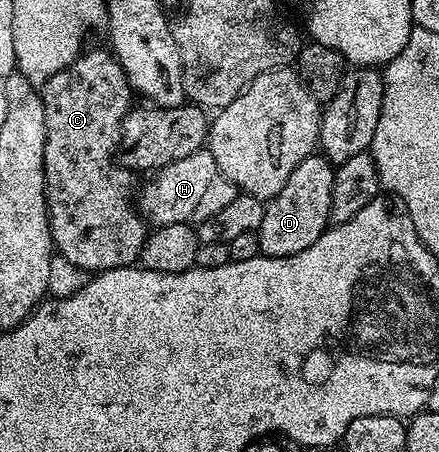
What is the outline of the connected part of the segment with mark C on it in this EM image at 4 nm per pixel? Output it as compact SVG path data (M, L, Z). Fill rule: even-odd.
M87 48L75 62L69 63L64 70L57 72L44 83L41 93L45 108L43 171L47 181L47 215L54 249L88 272L136 265L143 253L143 242L149 230L145 225L144 215L137 212L136 203L133 201L132 171L115 159L119 145L119 126L133 106L133 91L127 82L126 72L110 49Z

